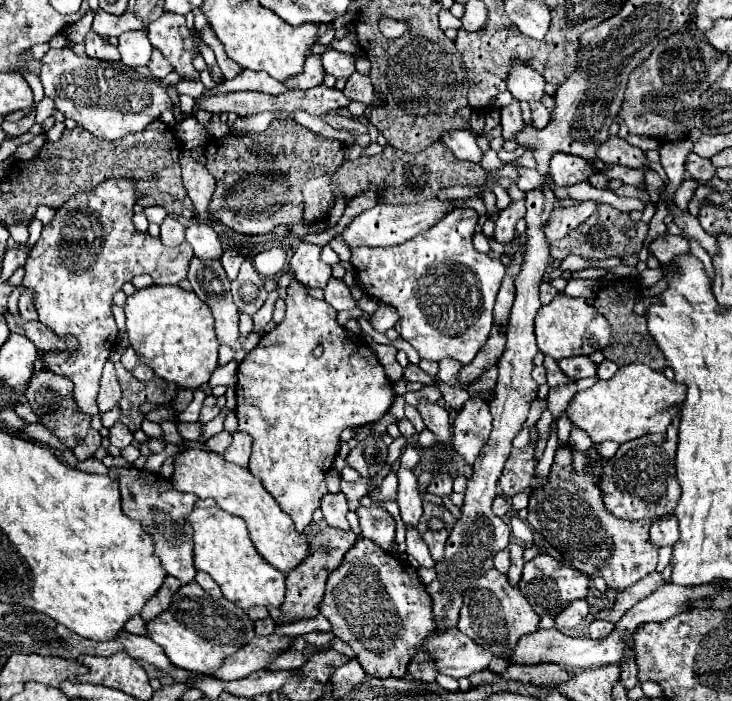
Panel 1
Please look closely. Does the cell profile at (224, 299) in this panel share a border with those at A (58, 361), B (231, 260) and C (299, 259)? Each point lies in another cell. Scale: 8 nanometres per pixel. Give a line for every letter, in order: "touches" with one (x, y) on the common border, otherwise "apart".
A: touches (188, 266)
B: touches (224, 270)
C: apart

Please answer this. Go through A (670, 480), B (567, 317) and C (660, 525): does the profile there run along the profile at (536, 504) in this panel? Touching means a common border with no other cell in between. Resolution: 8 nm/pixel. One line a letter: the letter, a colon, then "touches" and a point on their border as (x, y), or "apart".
A: touches (607, 508)
B: apart
C: touches (650, 536)

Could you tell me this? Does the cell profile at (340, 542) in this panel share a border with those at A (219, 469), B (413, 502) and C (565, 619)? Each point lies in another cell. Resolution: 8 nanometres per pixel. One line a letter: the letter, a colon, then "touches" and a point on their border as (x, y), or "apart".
A: touches (306, 557)
B: apart
C: apart

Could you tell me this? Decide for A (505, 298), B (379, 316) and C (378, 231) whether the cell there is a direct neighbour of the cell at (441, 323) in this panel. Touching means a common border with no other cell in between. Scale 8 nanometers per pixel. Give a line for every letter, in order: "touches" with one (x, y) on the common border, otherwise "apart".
A: touches (496, 297)
B: touches (393, 306)
C: touches (404, 241)

